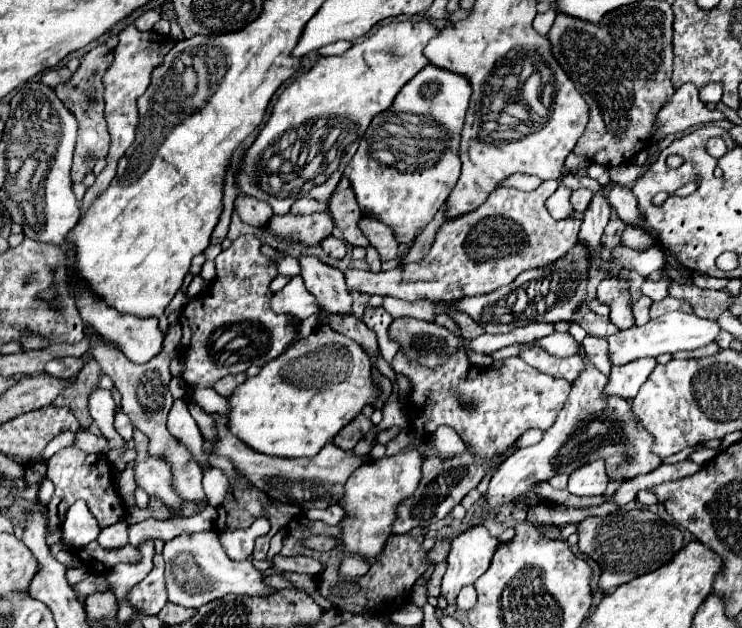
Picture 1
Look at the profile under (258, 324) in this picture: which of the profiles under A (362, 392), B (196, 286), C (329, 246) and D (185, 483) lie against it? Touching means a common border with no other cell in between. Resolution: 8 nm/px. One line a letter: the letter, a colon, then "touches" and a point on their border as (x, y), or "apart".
A: touches (277, 356)
B: touches (200, 296)
C: apart
D: touches (180, 336)

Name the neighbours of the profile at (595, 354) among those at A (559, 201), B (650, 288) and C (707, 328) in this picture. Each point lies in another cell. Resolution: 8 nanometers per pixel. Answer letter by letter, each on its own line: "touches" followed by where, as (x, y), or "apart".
A: apart
B: apart
C: touches (607, 352)

